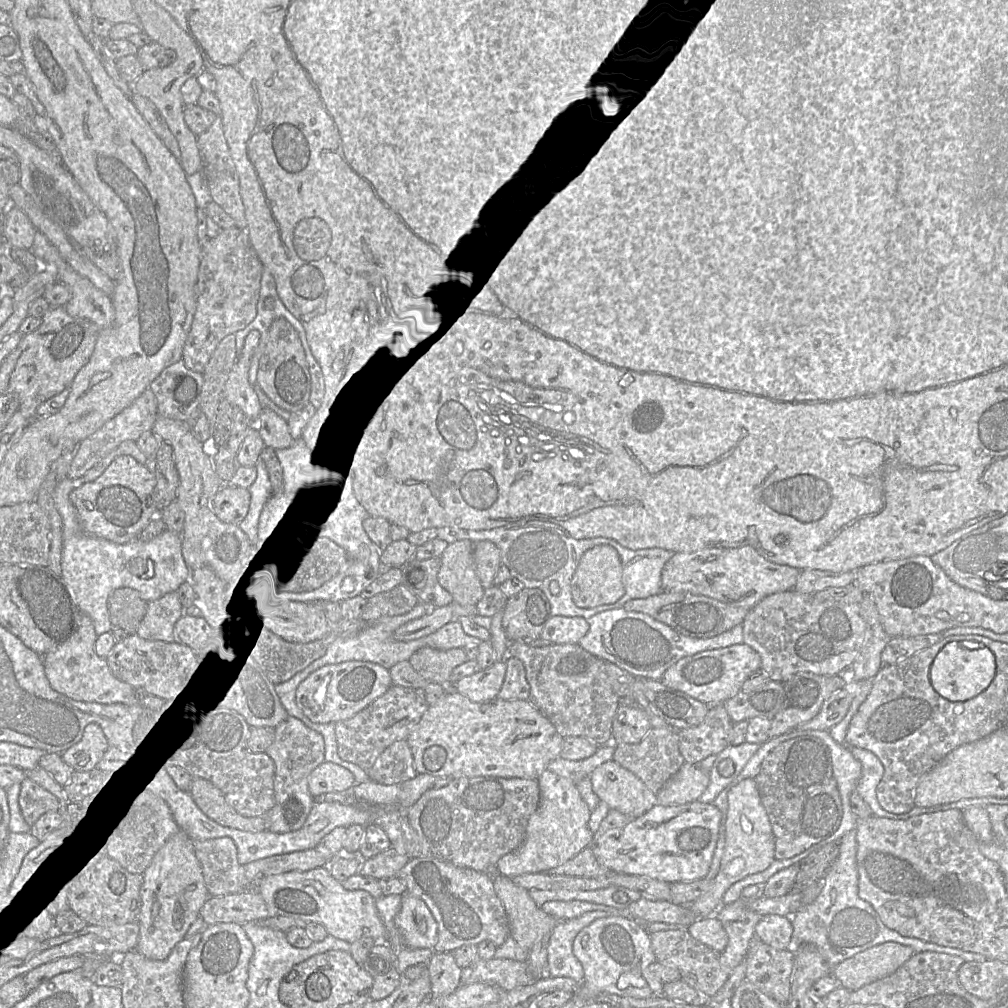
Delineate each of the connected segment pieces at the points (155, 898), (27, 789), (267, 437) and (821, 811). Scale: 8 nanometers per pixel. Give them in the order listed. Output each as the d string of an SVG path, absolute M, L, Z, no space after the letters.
M180 830L166 842L154 855L143 878L136 950L150 960L161 961L186 937L188 929L200 916L201 908L210 897L194 852L193 840L187 833Z
M28 777L20 784L18 802L21 814L30 826L43 814L60 809L57 797Z
M262 408L256 427L265 447L284 449L293 444L294 439L290 433L288 421L269 408Z
M798 735L779 744L764 759L755 780L772 825L775 859L792 858L839 828L843 808L831 756L827 746L815 735Z

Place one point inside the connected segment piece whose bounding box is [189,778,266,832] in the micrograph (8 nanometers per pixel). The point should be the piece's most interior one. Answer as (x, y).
(210, 800)

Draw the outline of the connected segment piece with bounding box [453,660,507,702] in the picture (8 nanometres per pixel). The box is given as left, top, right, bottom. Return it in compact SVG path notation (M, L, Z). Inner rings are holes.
M504 660L496 661L492 666L461 678L455 685L458 692L473 702L485 702L498 698L503 685L507 665Z

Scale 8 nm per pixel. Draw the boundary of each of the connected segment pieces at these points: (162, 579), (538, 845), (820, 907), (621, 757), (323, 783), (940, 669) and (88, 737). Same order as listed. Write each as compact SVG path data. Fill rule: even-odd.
M65 478L56 486L53 498L63 522L61 576L72 591L80 611L91 618L98 637L113 631L108 612L108 597L114 590L132 588L140 593L142 599L151 602L167 593L177 592L183 583L190 581L193 570L183 557L181 534L168 529L150 541L136 539L126 544L117 544L85 533L69 497L83 483L82 478ZM167 558L173 559L173 568L166 566Z
M545 769L538 778L540 800L530 816L522 844L502 856L497 862L498 874L512 878L532 873L548 872L593 845L594 834L589 828L591 810L580 796L577 784L570 778Z
M852 830L840 840L839 856L824 878L821 893L814 902L802 906L790 917L793 926L793 948L802 944L811 944L831 967L835 967L859 952L885 942L897 942L909 946L914 953L931 951L957 956L964 962L987 960L979 953L944 947L918 938L905 937L885 926L874 908L859 896L856 853L856 831Z
M653 728L635 744L618 743L613 759L633 772L645 785L657 794L686 762L679 748L679 733L670 728Z
M324 761L308 777L308 790L313 798L330 792L351 790L355 783L353 774L346 768Z
M952 641L934 658L930 667L930 681L940 696L949 701L961 702L983 692L993 681L995 673L995 655L988 647L970 649L964 647L961 641Z
M90 723L85 727L82 739L68 748L61 757L75 771L87 772L97 767L107 748L108 741L102 728Z

